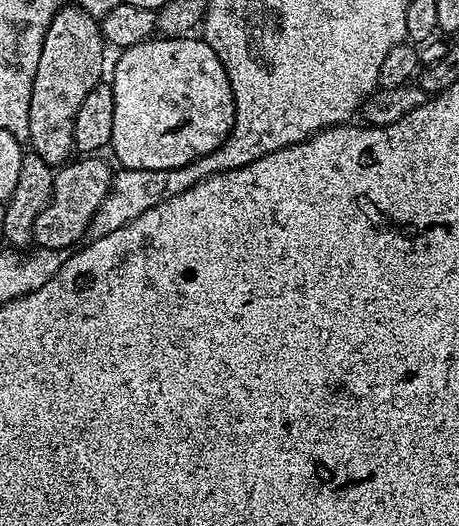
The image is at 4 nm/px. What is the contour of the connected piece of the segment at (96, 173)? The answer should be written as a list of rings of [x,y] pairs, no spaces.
[[[101,157],[77,158],[56,168],[49,204],[39,213],[39,217],[35,217],[33,243],[37,247],[56,251],[76,248],[86,238],[91,219],[95,217],[99,205],[109,194],[113,185],[114,168],[109,168]]]

